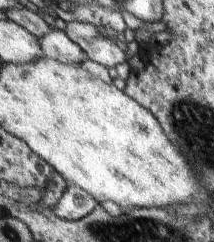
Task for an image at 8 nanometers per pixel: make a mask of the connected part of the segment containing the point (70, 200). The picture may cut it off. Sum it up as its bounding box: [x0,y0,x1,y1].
[48,185,100,221]

